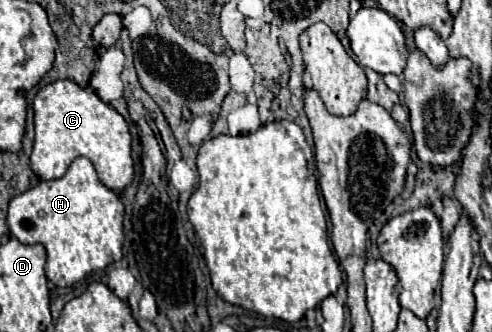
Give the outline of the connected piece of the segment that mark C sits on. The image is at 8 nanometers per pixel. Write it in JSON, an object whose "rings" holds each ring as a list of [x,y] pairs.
{"rings":[[[56,80],[38,90],[34,98],[36,140],[30,154],[30,166],[42,180],[60,178],[74,158],[86,156],[92,160],[98,178],[110,190],[124,190],[134,178],[130,156],[130,130],[126,120],[106,104],[90,88],[82,88],[72,80]]]}

